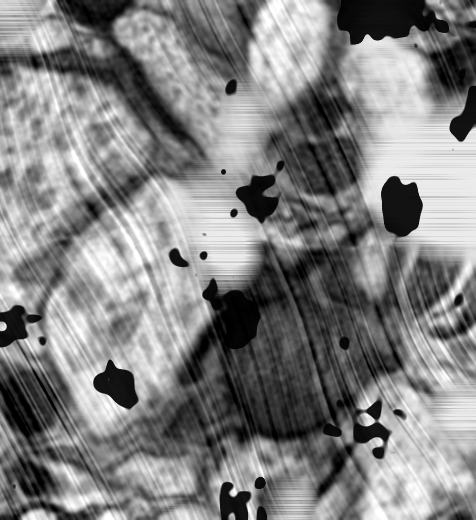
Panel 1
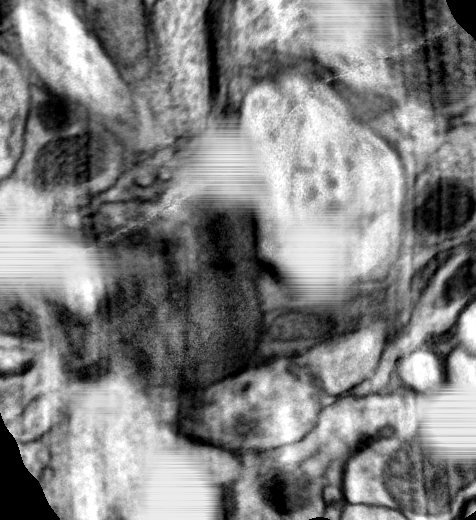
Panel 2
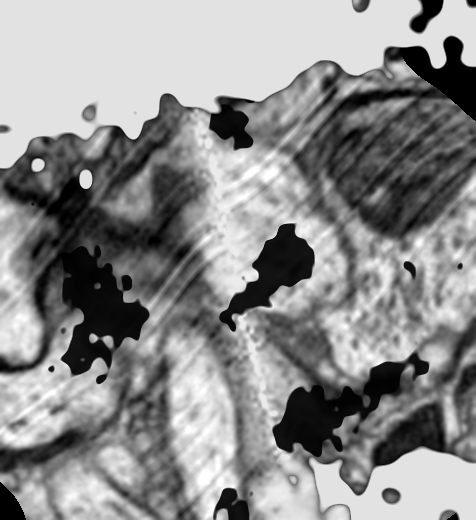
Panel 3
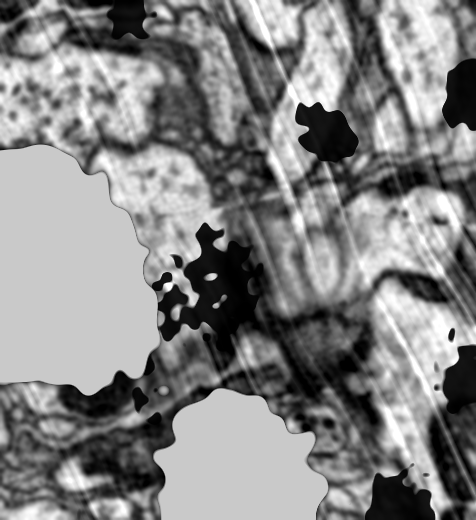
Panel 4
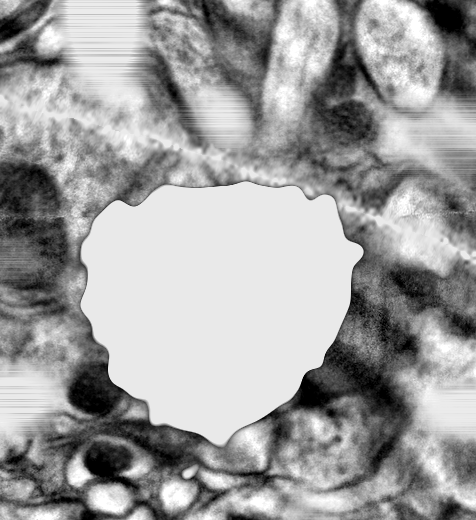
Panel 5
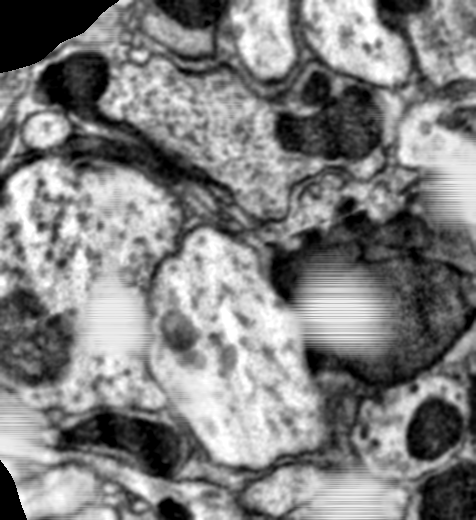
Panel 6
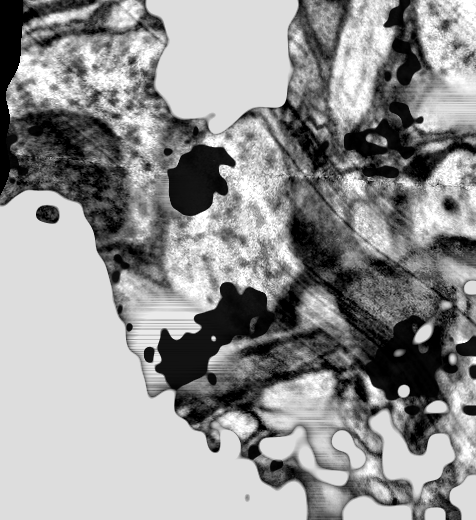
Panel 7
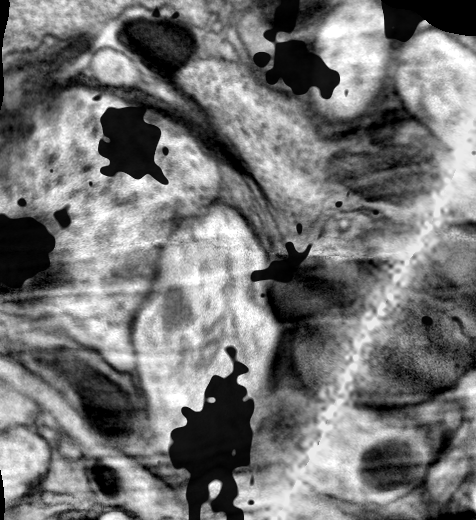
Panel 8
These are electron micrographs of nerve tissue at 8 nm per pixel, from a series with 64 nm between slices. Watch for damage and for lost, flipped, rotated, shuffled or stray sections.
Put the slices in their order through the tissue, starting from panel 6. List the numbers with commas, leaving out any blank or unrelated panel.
6, 8, 1, 2, 5, 7, 4, 3

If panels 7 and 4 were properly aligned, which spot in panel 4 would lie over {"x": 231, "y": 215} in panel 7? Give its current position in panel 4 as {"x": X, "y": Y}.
{"x": 159, "y": 249}

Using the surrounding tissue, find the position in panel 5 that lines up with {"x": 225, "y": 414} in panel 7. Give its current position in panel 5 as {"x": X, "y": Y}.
{"x": 172, "y": 473}

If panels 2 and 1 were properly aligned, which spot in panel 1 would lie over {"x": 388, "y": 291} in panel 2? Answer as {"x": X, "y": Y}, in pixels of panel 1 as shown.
{"x": 111, "y": 443}

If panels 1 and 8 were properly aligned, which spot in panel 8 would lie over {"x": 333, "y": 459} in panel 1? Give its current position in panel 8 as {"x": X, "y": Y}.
{"x": 440, "y": 435}

